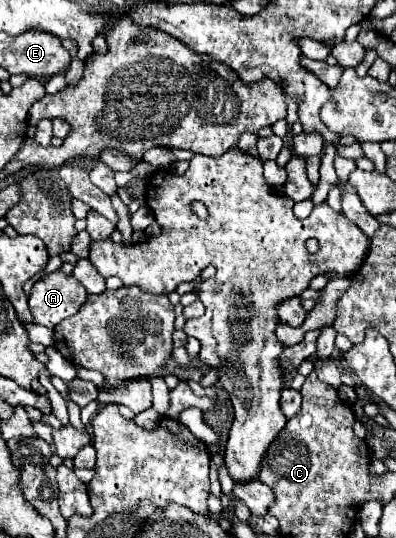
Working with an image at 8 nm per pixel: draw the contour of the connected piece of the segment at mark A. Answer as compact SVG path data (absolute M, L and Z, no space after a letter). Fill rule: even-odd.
M55 271L33 285L29 293L29 309L35 323L55 329L63 319L79 311L85 297L87 291L83 285L77 285L73 277Z

